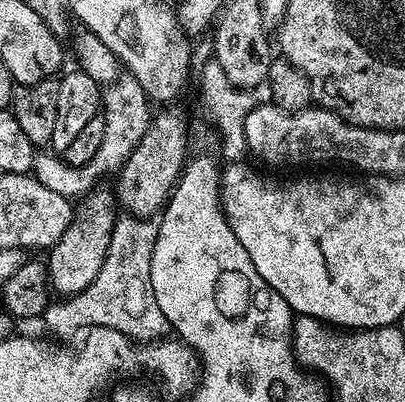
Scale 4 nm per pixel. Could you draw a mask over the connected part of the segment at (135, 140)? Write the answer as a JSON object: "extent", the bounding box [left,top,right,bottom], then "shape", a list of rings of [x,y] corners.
{"extent":[31,74,153,198],"shape":[[[121,74],[113,83],[102,87],[101,103],[101,115],[105,119],[103,143],[91,162],[83,166],[71,166],[60,155],[49,150],[41,150],[34,155],[31,175],[43,186],[47,186],[47,190],[55,190],[55,194],[70,198],[83,198],[104,181],[101,180],[104,176],[112,177],[120,173],[127,158],[141,144],[141,139],[149,129],[153,110],[150,110],[150,101],[138,80],[134,76]]]}

